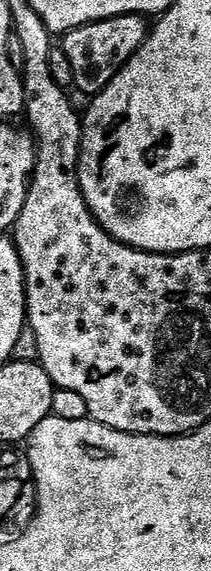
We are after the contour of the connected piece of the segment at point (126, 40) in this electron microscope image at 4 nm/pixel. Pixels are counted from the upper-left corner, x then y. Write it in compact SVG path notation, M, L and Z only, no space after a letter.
M114 16L75 28L62 37L61 51L69 60L73 70L73 85L76 89L94 98L133 58L133 54L147 40L149 24L142 16Z

